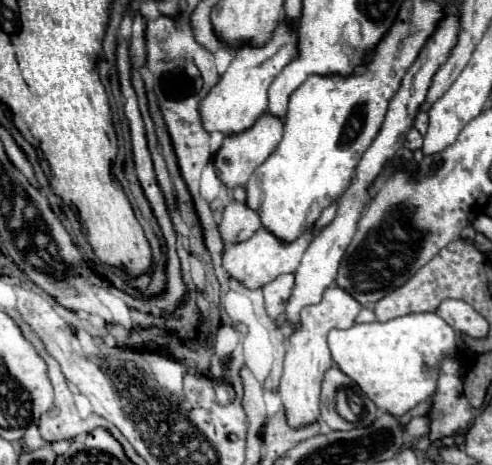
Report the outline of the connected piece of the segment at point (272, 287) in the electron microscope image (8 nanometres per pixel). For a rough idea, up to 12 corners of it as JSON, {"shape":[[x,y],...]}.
{"shape":[[279,275],[263,287],[267,315],[277,319],[295,285],[295,275]]}

